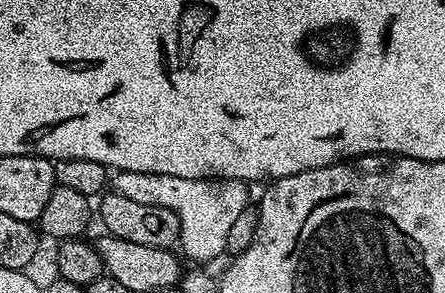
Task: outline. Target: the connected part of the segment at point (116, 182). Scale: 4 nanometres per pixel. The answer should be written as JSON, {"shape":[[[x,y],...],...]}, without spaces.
{"shape":[[[142,171],[117,172],[110,181],[115,192],[126,195],[126,199],[134,199],[134,203],[150,203],[158,207],[166,207],[174,211],[180,220],[179,248],[184,249],[183,256],[189,257],[192,263],[208,263],[219,253],[226,250],[226,235],[236,216],[243,209],[249,208],[249,186],[242,181],[229,177],[223,179],[182,179],[174,175],[154,175]]]}

